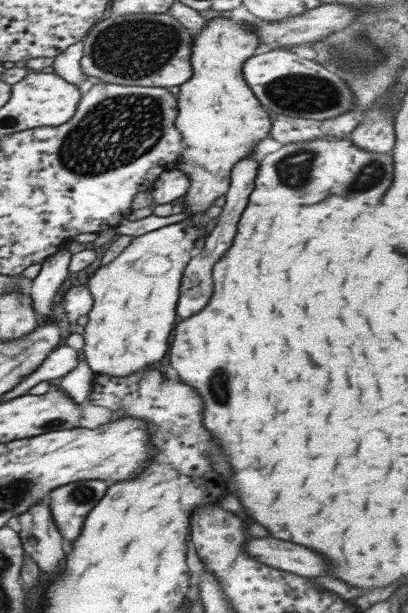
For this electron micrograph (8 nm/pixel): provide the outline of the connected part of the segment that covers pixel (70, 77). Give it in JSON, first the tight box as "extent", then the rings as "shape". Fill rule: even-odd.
{"extent":[53,42,89,96],"shape":[[[77,42],[69,48],[65,48],[65,52],[61,52],[59,56],[53,56],[53,70],[59,78],[63,78],[67,84],[75,86],[81,90],[81,96],[89,92],[89,82],[87,82],[87,74],[83,74],[81,70],[81,58],[83,58],[83,42]]]}

